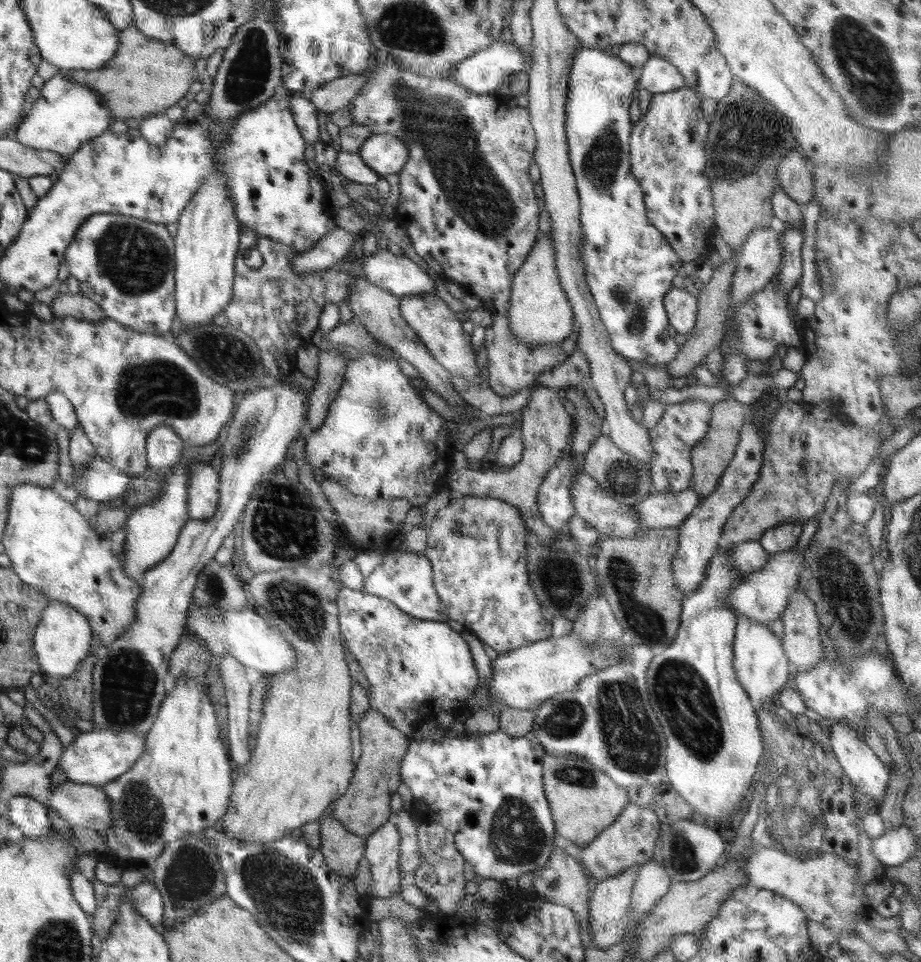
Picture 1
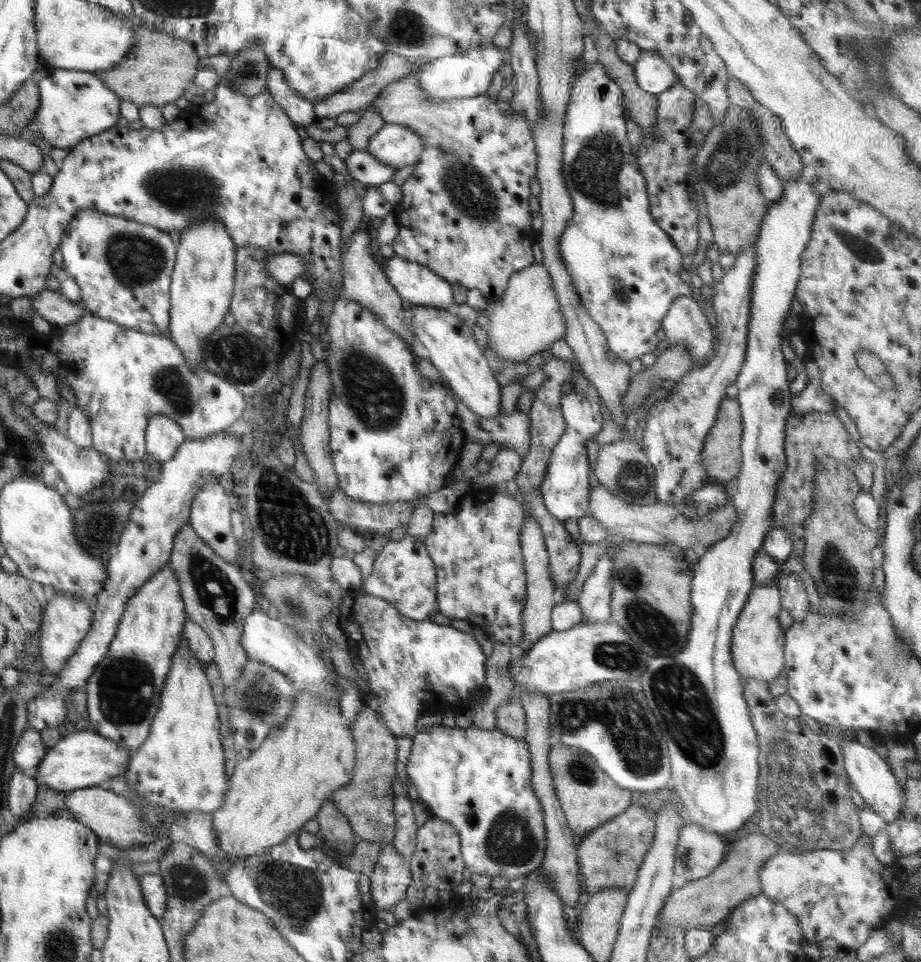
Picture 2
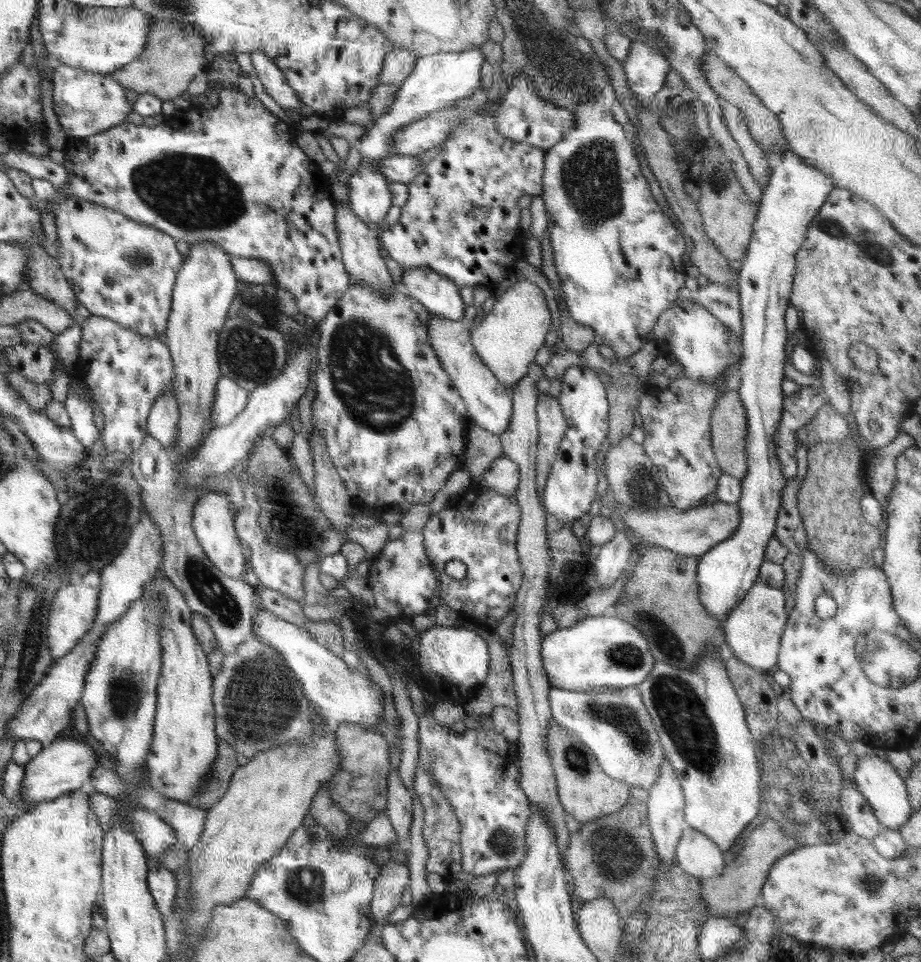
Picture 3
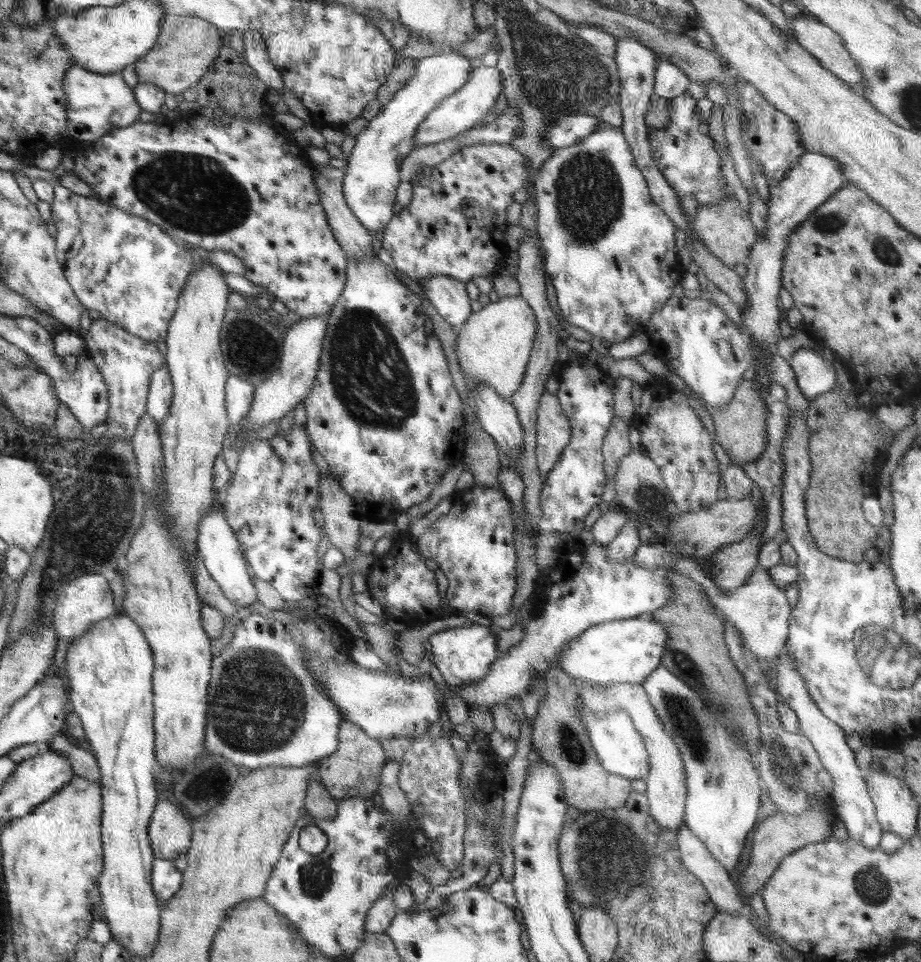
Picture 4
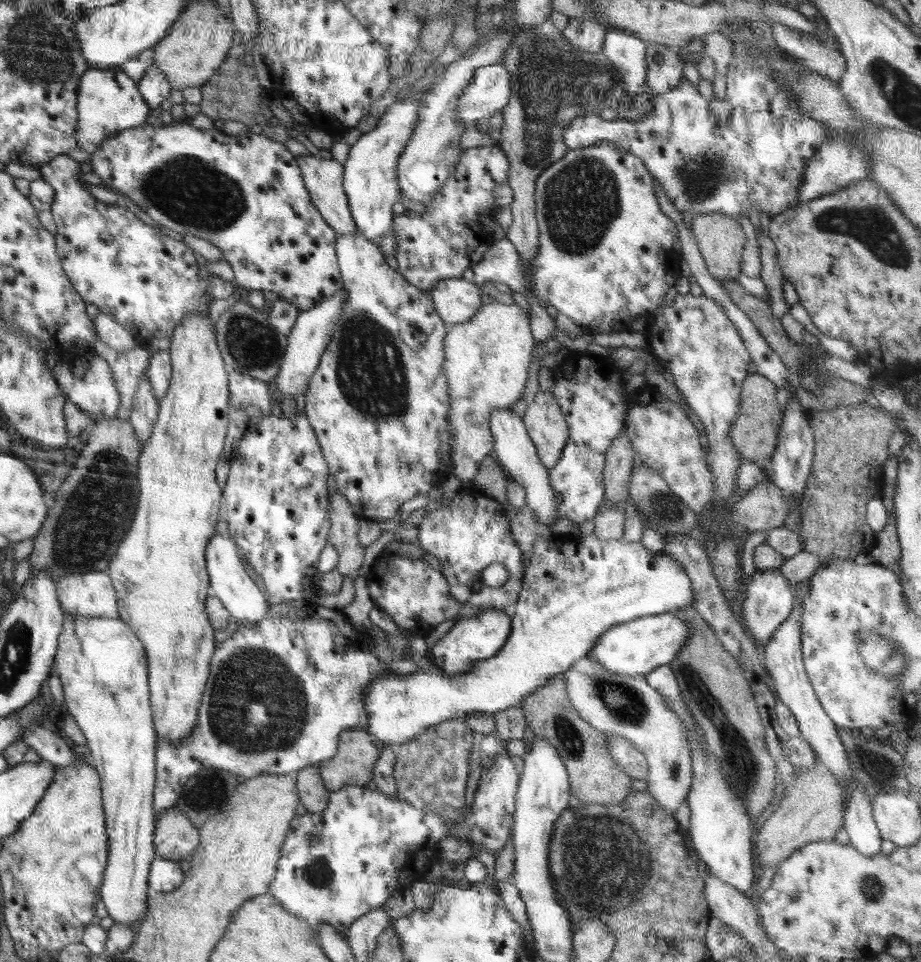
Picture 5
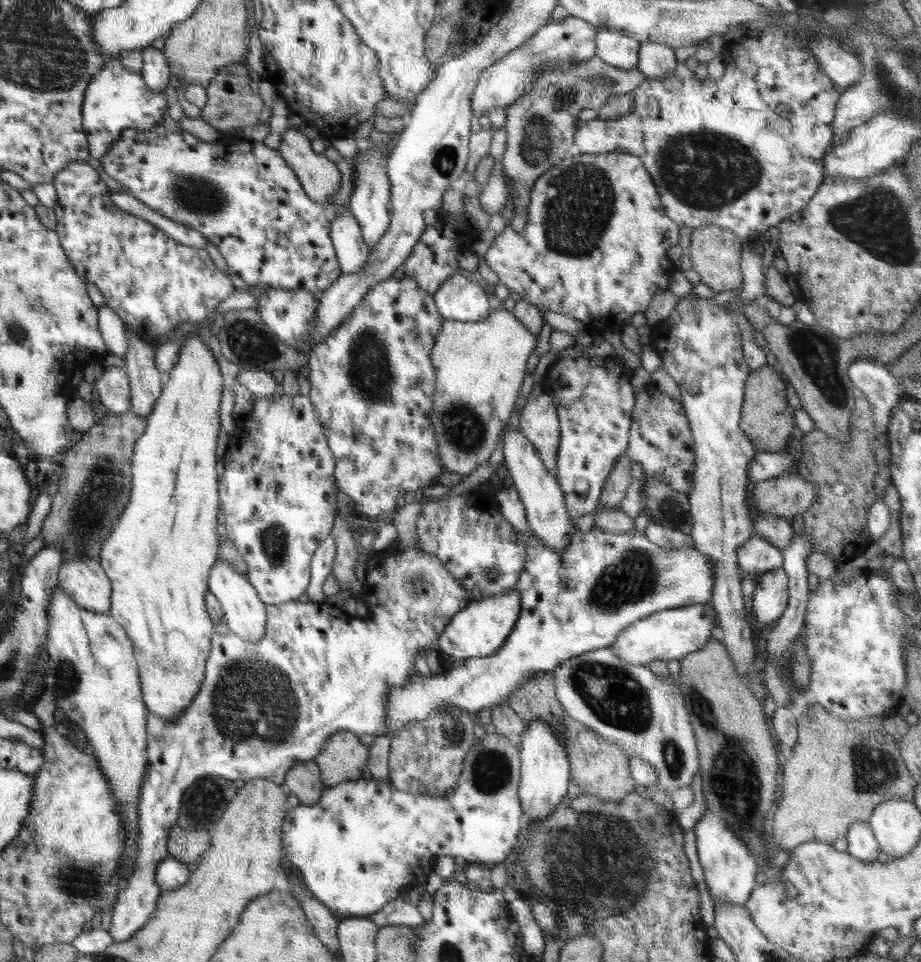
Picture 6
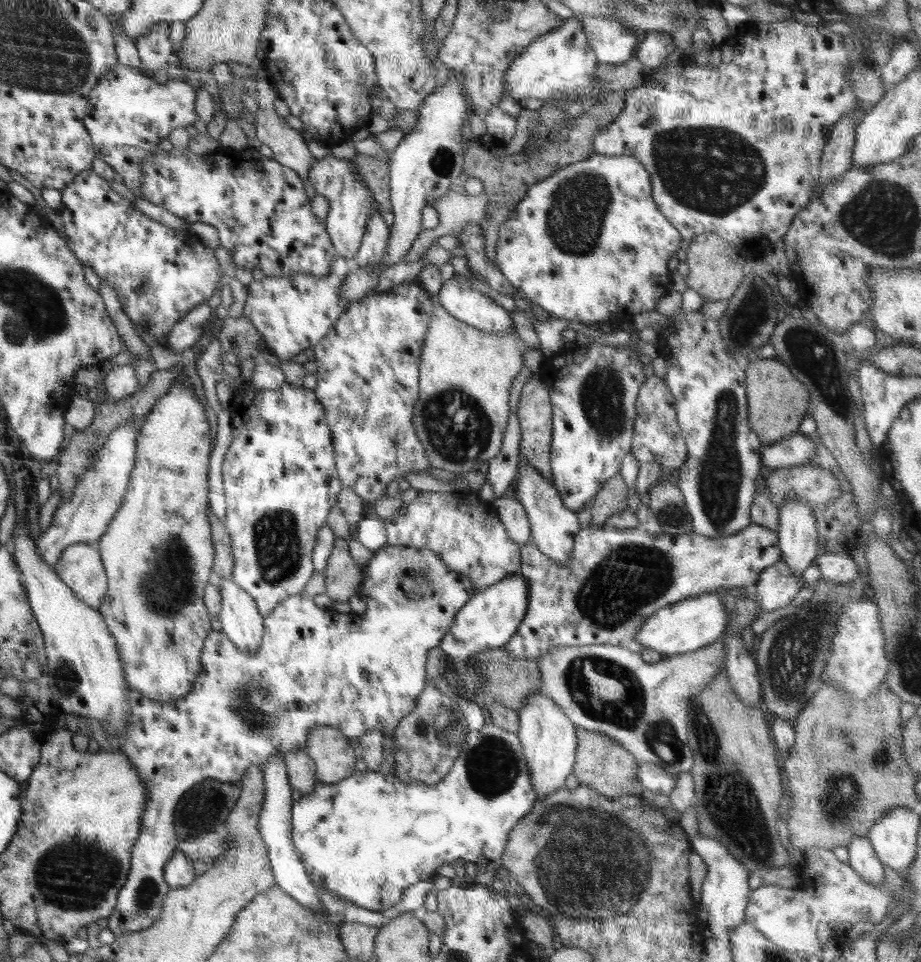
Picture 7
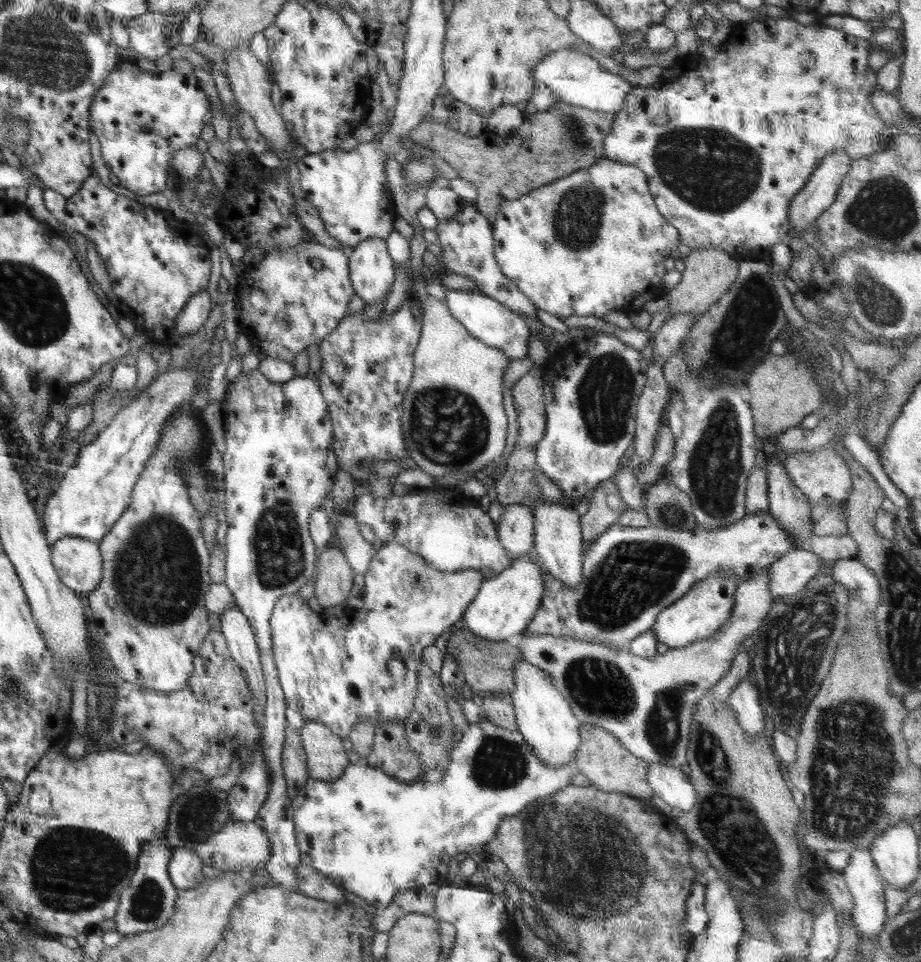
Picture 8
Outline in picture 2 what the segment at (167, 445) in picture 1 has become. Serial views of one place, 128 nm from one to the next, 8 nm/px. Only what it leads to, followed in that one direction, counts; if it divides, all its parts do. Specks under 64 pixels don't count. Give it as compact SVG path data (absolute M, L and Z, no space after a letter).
M163 414L151 416L145 431L145 454L162 464L168 462L186 440L179 423Z

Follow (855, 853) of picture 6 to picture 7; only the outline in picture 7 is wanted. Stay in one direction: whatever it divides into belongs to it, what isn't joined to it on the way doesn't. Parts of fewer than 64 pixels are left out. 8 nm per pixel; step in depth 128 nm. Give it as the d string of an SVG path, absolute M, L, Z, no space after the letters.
M854 837L847 847L848 866L852 867L867 883L877 885L884 881L885 872L870 839Z

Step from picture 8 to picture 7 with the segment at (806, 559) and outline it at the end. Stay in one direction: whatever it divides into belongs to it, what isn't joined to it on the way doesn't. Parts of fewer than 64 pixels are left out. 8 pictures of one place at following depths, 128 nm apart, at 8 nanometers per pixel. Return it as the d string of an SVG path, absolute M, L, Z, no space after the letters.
M779 560L765 568L754 584L755 601L764 612L790 605L803 584L802 575L795 572L783 561Z

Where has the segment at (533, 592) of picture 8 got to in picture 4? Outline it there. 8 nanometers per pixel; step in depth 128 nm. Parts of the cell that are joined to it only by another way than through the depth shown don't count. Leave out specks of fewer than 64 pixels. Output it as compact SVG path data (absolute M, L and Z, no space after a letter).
M473 623L466 627L453 627L432 634L429 637L433 664L441 672L452 691L482 680L497 659L497 636L489 626Z

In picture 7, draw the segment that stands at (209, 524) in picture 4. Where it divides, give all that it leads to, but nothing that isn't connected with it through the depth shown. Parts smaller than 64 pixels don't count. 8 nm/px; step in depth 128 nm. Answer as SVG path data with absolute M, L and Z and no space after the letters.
M216 576L212 581L221 594L221 609L216 616L221 631L242 653L255 653L262 646L264 625L254 599L233 580Z

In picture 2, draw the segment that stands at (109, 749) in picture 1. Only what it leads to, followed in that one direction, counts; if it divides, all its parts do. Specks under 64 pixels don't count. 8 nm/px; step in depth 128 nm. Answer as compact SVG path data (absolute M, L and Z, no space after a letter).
M93 730L64 732L55 747L47 750L45 758L36 766L36 782L41 789L52 788L54 792L70 793L90 787L101 787L110 791L110 781L123 776L132 760L132 753L126 746L114 742Z

